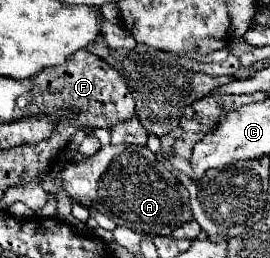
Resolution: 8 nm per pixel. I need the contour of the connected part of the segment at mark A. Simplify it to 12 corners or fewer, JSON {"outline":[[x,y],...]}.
{"outline":[[146,146],[66,164],[72,200],[140,236],[192,220],[186,188]]}

